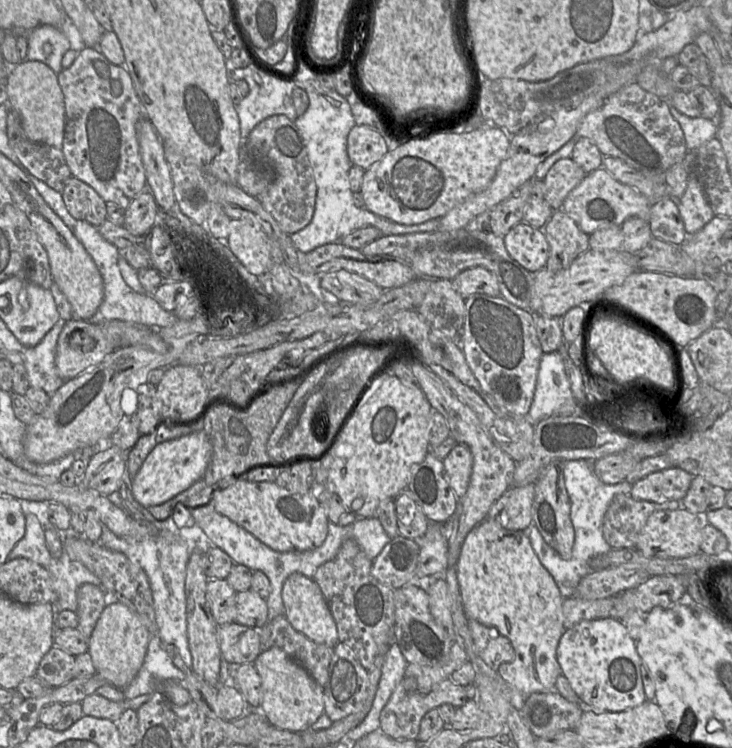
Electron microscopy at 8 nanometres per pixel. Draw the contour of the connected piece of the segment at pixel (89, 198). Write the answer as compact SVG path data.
M72 176L61 195L68 212L75 219L96 228L106 221L106 202L88 184Z

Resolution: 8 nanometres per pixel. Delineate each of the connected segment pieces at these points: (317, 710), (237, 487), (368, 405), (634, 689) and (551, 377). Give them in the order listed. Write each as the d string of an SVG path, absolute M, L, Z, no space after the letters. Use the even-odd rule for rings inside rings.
M272 647L262 651L253 662L262 680L262 713L270 724L281 730L303 732L324 714L324 690L308 672L285 651Z
M244 475L231 476L220 485L209 504L271 549L307 551L321 546L326 539L330 521L314 493L294 494L274 482L252 482Z
M382 368L374 373L367 386L360 392L355 404L349 410L347 418L334 440L333 449L331 451L333 461L328 472L327 488L341 499L348 513L354 514L357 518L374 517L377 507L382 500L395 498L401 491L407 488L412 466L422 462L430 450L428 439L431 413L432 407L417 382L402 382L396 376L389 375L388 372Z
M619 619L584 620L567 627L559 641L556 657L561 673L568 679L579 699L587 705L587 709L618 712L646 701L641 677L642 660L636 649L636 641L631 638L625 624Z
M558 351L542 355L535 393L526 415L531 423L554 416L580 415Z

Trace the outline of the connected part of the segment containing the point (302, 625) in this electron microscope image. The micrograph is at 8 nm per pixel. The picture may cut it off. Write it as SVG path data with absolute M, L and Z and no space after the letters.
M300 573L291 574L283 583L282 600L284 616L295 630L318 644L334 647L339 642L336 623L329 606L313 579Z

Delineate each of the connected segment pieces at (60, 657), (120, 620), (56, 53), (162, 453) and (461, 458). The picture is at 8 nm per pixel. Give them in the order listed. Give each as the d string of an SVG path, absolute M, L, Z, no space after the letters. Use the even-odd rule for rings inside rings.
M53 646L40 661L35 676L51 687L64 685L73 679L74 661L75 656Z
M113 602L107 604L98 618L89 637L87 653L92 658L96 674L110 685L125 689L140 671L148 649L150 633L137 615L125 604Z
M47 24L39 25L27 33L27 41L26 60L40 61L48 65L56 74L62 71L62 58L70 49L70 42L60 28ZM45 43L52 46L49 55L43 51Z
M201 430L157 444L132 479L133 497L146 508L172 499L203 477L211 455L211 442Z
M456 444L442 460L443 476L456 497L465 495L472 473L473 457L470 449L463 444Z

